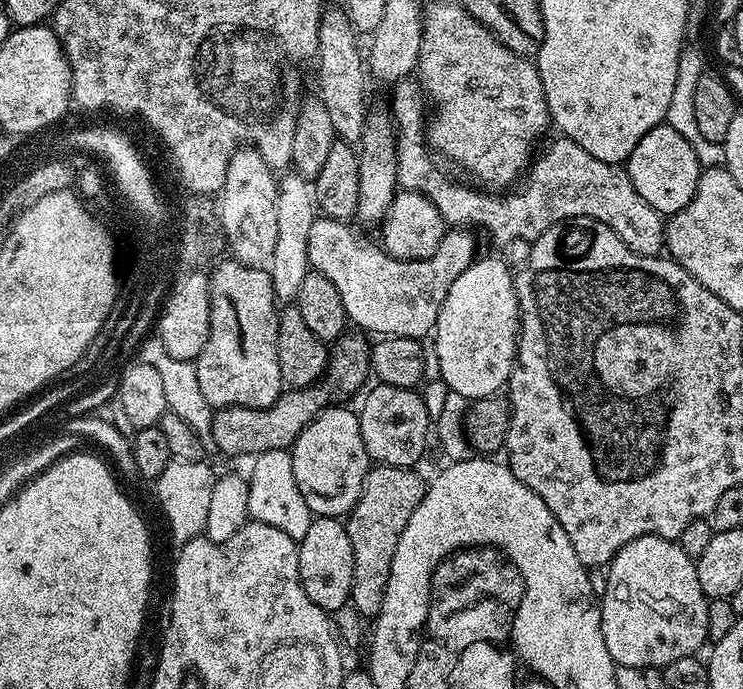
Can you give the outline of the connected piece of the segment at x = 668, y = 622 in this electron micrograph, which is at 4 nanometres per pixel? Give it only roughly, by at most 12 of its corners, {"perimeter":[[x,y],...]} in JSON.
{"perimeter":[[661,536],[607,565],[602,638],[663,670],[708,640],[696,562]]}

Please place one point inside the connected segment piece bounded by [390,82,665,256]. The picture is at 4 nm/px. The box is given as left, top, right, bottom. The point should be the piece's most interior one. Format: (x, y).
(564, 183)

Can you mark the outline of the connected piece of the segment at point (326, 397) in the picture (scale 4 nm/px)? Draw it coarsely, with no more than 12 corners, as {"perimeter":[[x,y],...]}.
{"perimeter":[[345,334],[324,375],[269,408],[217,408],[211,443],[254,458],[291,449],[324,408],[359,393],[370,344]]}

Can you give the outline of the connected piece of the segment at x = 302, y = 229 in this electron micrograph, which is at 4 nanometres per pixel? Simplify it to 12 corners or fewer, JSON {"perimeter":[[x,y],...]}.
{"perimeter":[[277,183],[278,240],[268,273],[277,299],[295,301],[310,270],[318,216],[311,183]]}

